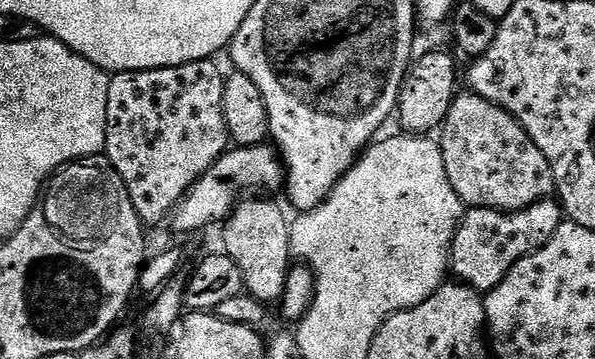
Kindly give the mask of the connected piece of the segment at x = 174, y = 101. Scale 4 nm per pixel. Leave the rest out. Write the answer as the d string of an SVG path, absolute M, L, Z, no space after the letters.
M214 58L198 59L185 65L176 67L158 67L148 71L120 71L111 75L109 85L109 109L107 110L107 145L105 154L108 161L117 169L121 181L125 183L125 189L129 193L129 201L133 201L133 209L137 209L137 217L144 225L159 223L163 218L170 216L175 207L182 201L187 190L202 177L202 175L214 165L219 156L228 150L227 126L225 125L225 113L223 112L223 81L224 72L219 72Z

